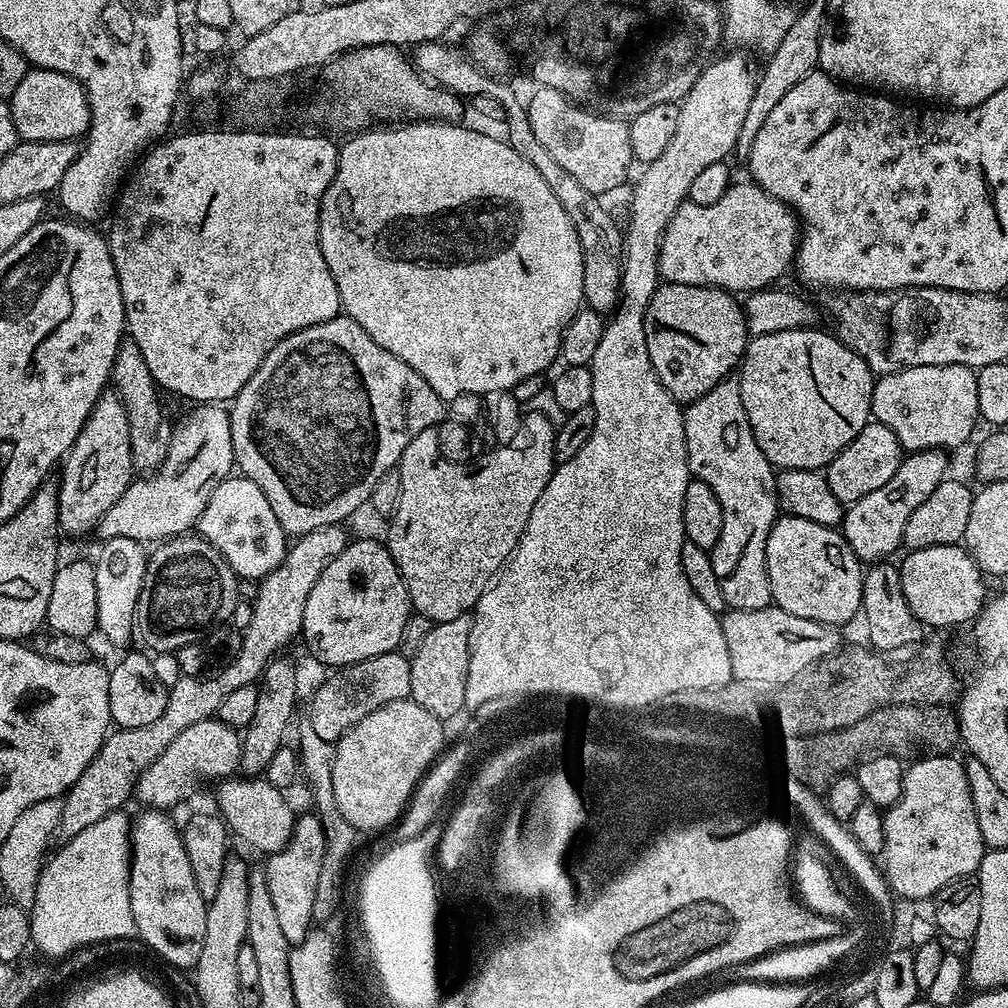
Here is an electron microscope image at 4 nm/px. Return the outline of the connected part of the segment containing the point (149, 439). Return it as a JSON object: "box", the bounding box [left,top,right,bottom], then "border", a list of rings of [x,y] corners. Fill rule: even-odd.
{"box":[110,344,174,474],"border":[[[121,344],[114,358],[110,384],[126,406],[130,422],[130,458],[133,469],[140,474],[157,472],[162,462],[166,462],[166,450],[170,450],[174,424],[173,421],[168,421],[167,414],[160,409],[161,389],[156,387],[154,378],[146,366],[146,358],[142,358],[142,350],[138,350],[136,344]]]}

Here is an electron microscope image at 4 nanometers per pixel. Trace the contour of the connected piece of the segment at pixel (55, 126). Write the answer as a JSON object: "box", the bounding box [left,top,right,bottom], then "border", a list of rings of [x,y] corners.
{"box":[8,67,90,142],"border":[[[29,67],[26,78],[18,90],[14,90],[8,101],[8,109],[14,118],[17,137],[27,142],[58,142],[59,140],[76,140],[88,131],[90,106],[84,88],[74,78],[58,70]]]}

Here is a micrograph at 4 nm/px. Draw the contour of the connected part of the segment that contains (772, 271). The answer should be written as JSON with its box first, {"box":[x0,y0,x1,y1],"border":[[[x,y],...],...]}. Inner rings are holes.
{"box":[660,182,798,294],"border":[[[733,182],[710,206],[698,206],[685,202],[678,206],[678,210],[664,231],[660,243],[661,281],[682,286],[706,286],[707,288],[720,288],[723,292],[733,294],[747,294],[756,292],[760,288],[775,285],[776,280],[784,271],[793,267],[796,258],[796,245],[798,243],[798,217],[791,208],[778,198],[766,194],[754,182],[740,184]]]}

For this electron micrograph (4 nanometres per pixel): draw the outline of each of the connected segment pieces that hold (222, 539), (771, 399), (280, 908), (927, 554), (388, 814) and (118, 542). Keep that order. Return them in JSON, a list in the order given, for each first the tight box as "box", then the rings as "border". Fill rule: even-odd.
[{"box":[198,474,290,582],"border":[[[246,474],[229,476],[210,494],[210,502],[206,502],[206,510],[202,510],[198,521],[199,528],[199,535],[224,555],[241,581],[259,582],[269,576],[284,561],[290,547],[286,530],[274,514],[274,506],[266,502],[264,489]]]},{"box":[738,327,874,469],"border":[[[819,327],[782,330],[778,334],[753,336],[738,365],[742,390],[742,406],[750,418],[750,430],[773,469],[827,469],[837,456],[868,423],[872,416],[872,385],[874,374],[857,352],[850,350],[831,331],[819,332]]]},{"box":[262,811,327,945],"border":[[[315,811],[297,815],[296,825],[282,850],[271,853],[262,867],[266,874],[266,886],[270,886],[270,899],[274,902],[274,911],[282,934],[286,934],[289,945],[296,945],[306,938],[313,927],[315,891],[318,888],[318,876],[322,867],[323,854],[327,842],[324,840],[324,826]]]},{"box":[898,544,986,628],"border":[[[960,544],[926,546],[911,549],[907,555],[908,557],[898,564],[902,578],[902,594],[906,594],[906,606],[910,606],[921,625],[956,628],[959,624],[967,625],[975,621],[986,603],[986,580],[967,548]]]},{"box":[333,698,444,834],"border":[[[410,698],[366,714],[335,743],[333,792],[342,818],[360,834],[391,829],[401,819],[424,773],[441,755],[444,728],[438,717]]]},{"box":[94,537,148,646],"border":[[[114,537],[102,545],[97,560],[94,560],[95,594],[97,595],[96,625],[112,645],[124,646],[136,632],[136,610],[148,575],[147,550],[145,545],[132,538]]]}]

